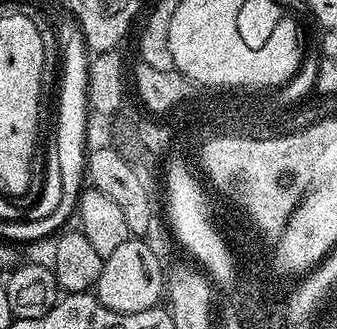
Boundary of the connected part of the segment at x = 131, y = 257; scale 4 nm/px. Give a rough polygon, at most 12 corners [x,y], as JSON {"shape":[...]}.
{"shape":[[144,238],[103,257],[94,294],[115,312],[150,310],[166,268]]}

